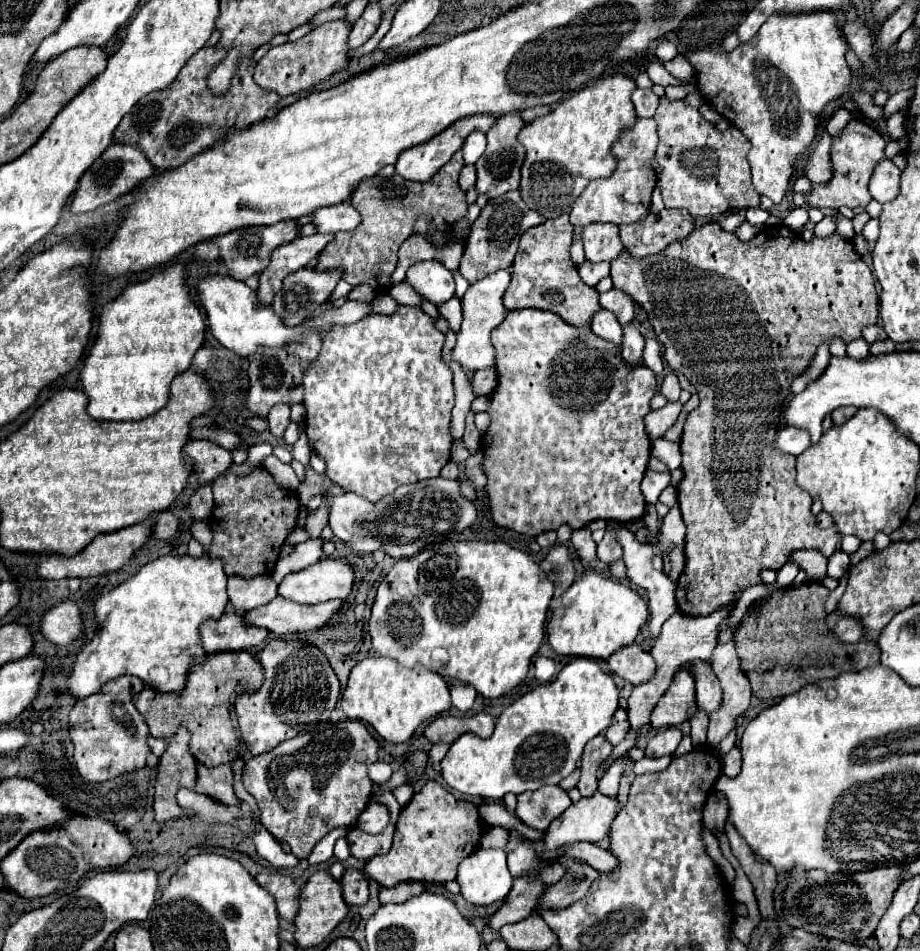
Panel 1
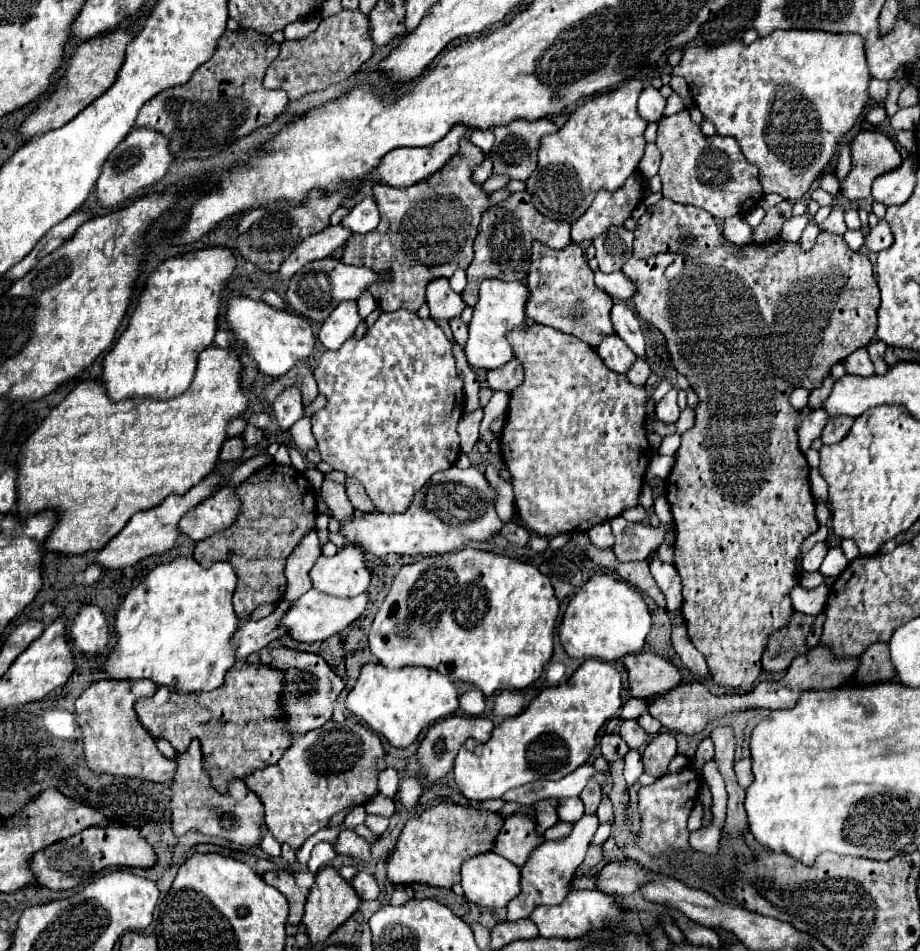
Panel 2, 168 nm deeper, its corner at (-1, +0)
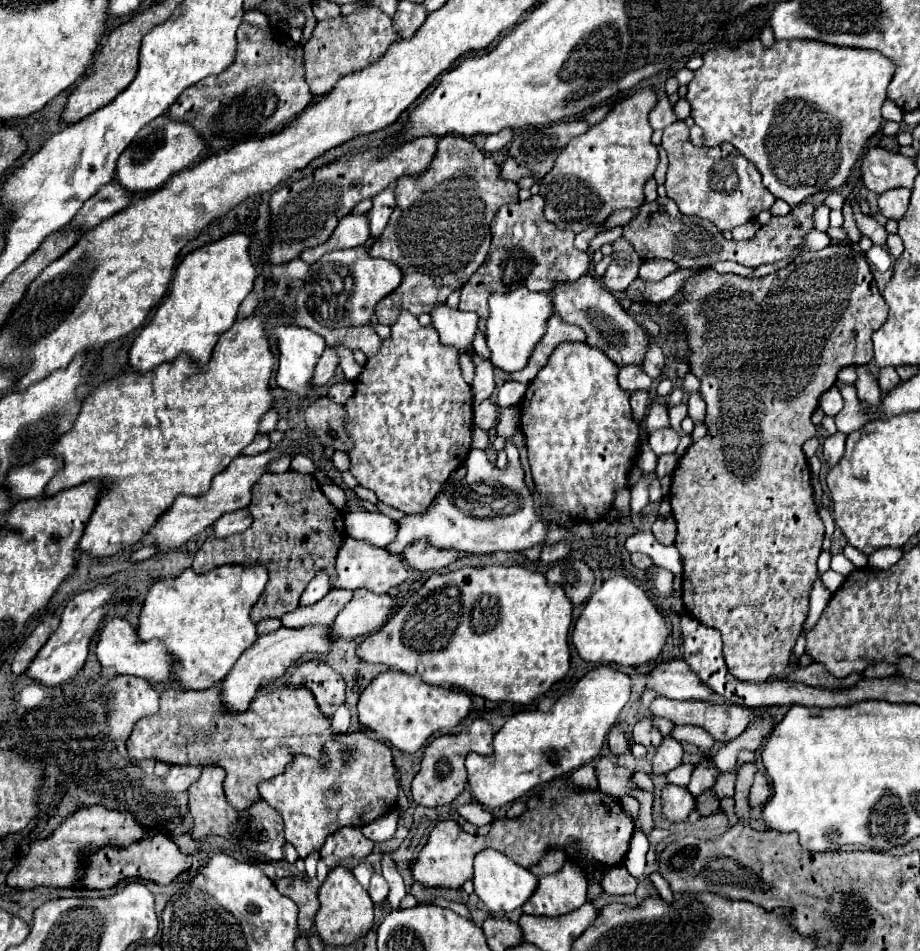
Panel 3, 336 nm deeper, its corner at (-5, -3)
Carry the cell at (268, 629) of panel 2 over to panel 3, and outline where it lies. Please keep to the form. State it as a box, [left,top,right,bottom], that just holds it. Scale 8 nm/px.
[280,590,352,628]

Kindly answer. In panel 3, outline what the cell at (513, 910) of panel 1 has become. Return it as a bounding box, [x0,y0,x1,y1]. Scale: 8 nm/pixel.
[522,858,588,916]

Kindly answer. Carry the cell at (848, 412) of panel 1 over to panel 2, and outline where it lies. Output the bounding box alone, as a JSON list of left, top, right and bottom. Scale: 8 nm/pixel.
[820,415,854,445]

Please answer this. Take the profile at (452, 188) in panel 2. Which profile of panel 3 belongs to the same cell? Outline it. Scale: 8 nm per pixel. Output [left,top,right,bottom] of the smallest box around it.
[368,136,518,326]

